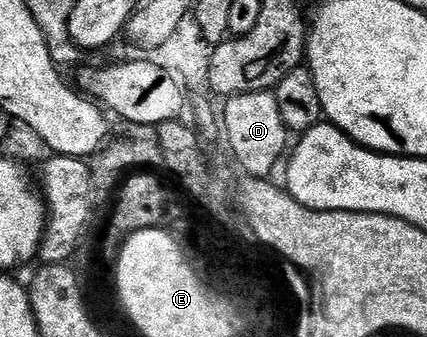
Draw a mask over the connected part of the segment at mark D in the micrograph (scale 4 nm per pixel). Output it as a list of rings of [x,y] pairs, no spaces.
[[[263,89],[253,93],[243,93],[227,98],[223,102],[222,133],[228,136],[228,145],[236,156],[236,161],[250,177],[271,178],[272,168],[281,161],[289,148],[290,134],[282,123],[282,114],[278,111],[278,99],[275,92]]]

